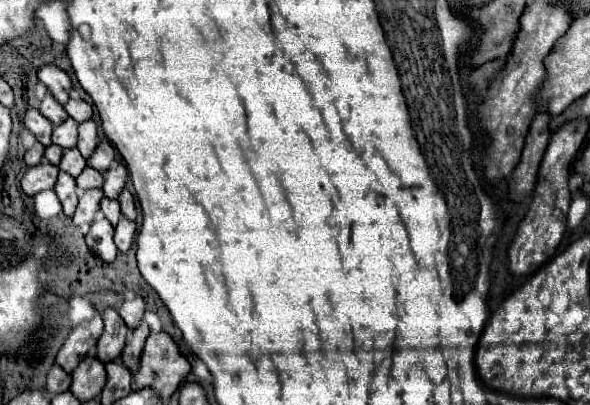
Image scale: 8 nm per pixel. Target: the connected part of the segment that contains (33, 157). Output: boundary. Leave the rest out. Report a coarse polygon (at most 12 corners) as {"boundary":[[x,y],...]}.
{"boundary":[[36,142],[26,150],[24,162],[36,166],[42,162],[44,146]]}

